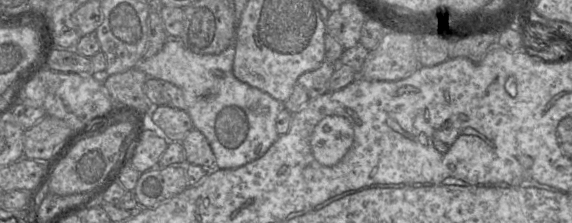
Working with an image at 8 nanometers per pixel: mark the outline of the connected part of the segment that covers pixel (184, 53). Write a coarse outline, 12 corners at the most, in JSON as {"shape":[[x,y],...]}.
{"shape":[[179,38],[136,66],[182,90],[215,167],[279,136],[283,103],[234,76],[235,42],[197,54]]}

